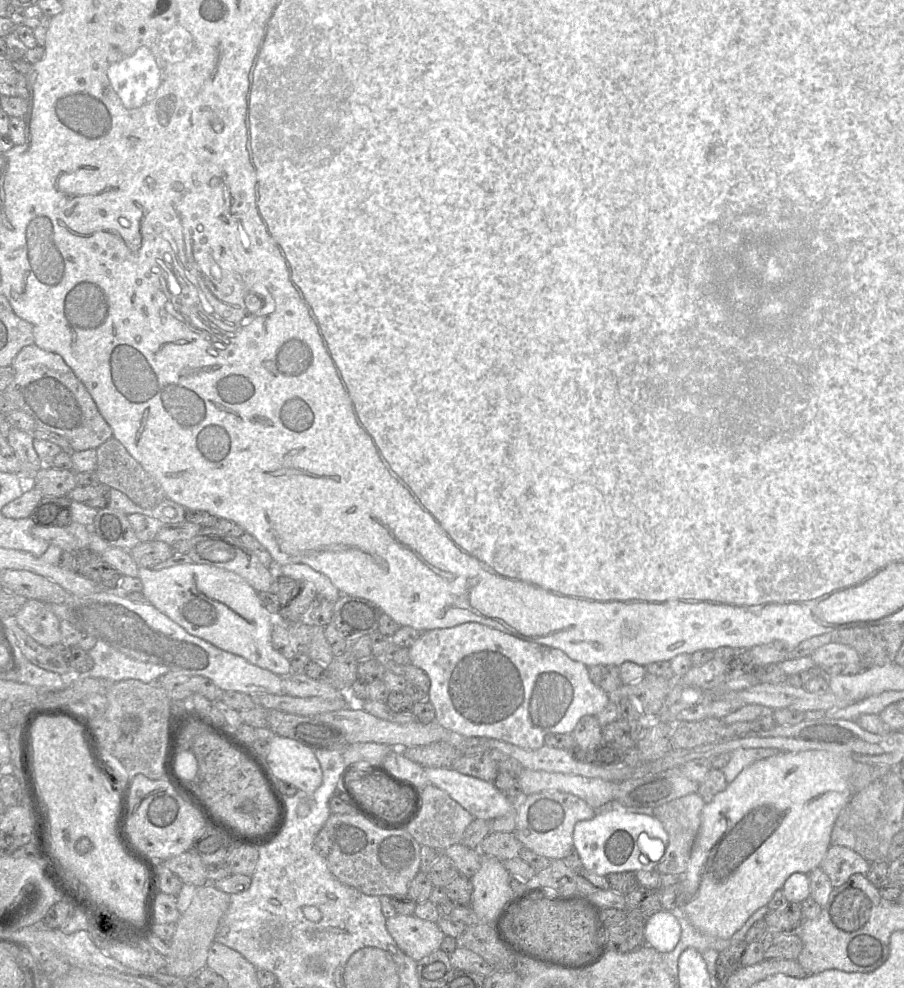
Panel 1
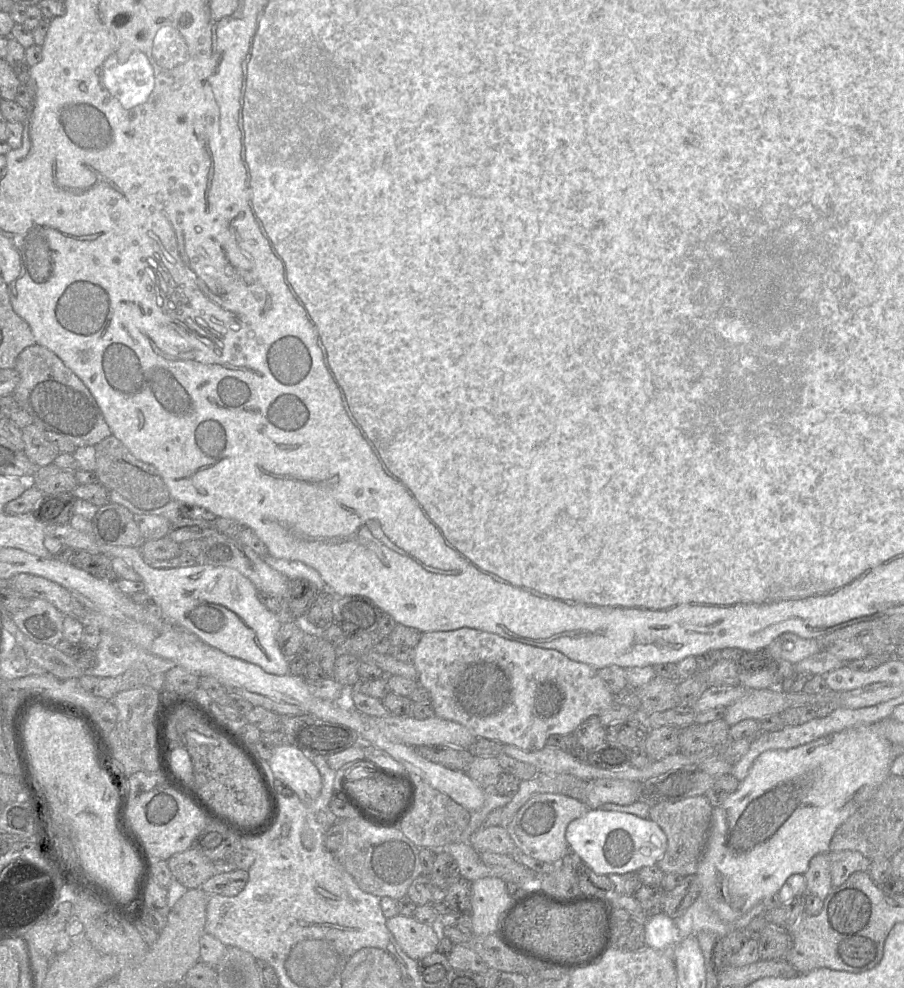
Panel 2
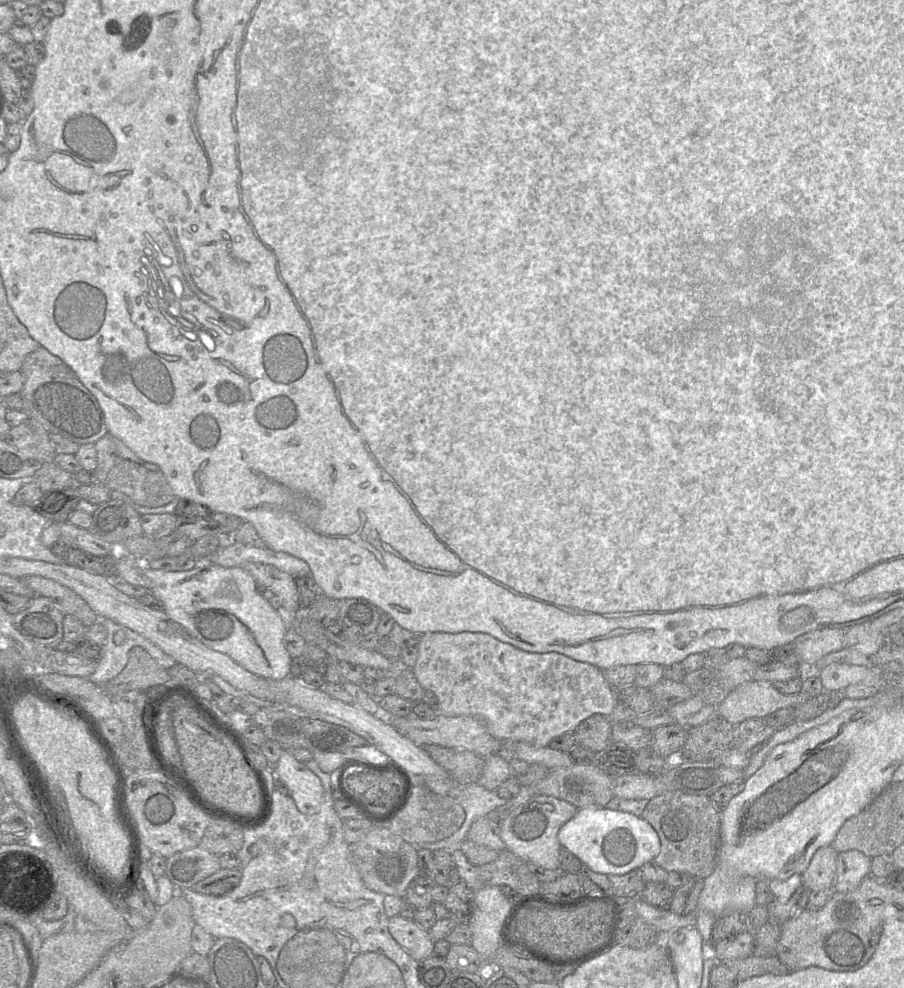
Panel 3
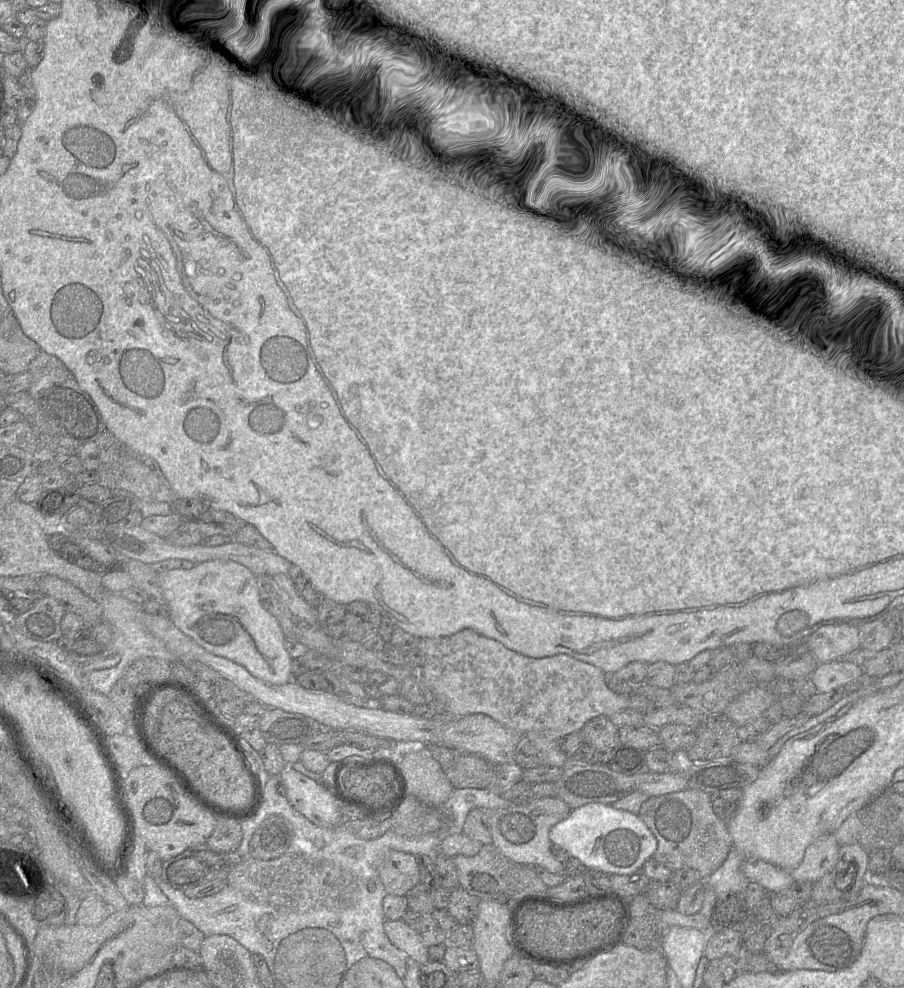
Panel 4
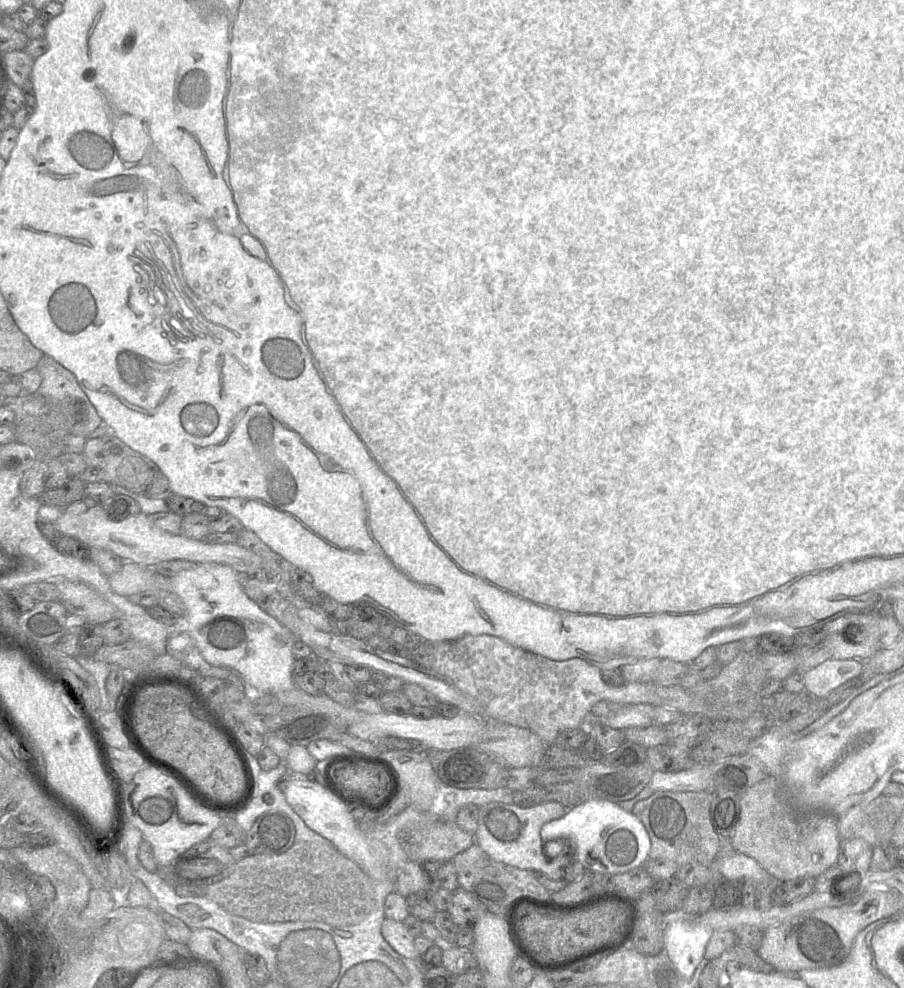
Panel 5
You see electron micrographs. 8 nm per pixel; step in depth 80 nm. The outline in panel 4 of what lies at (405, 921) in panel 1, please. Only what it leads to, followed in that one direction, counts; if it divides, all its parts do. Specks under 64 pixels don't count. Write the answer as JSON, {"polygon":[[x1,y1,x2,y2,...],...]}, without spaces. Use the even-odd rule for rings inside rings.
{"polygon":[[386,919,384,931,394,946,407,953,420,966,429,961,428,949,422,942,421,933,411,929,403,920]]}

